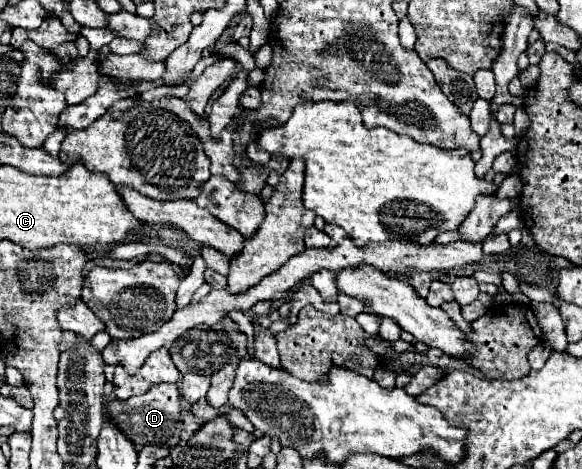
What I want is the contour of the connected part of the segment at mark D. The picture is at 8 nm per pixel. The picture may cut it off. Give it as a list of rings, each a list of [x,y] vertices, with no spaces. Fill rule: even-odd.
[[[153,385],[147,393],[135,395],[131,399],[113,399],[105,405],[105,419],[113,423],[133,445],[177,445],[181,439],[181,403],[179,403],[179,389],[177,385]]]

